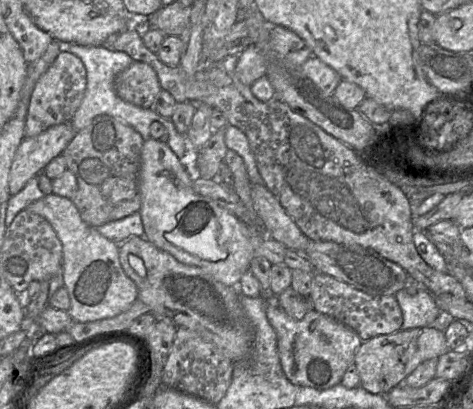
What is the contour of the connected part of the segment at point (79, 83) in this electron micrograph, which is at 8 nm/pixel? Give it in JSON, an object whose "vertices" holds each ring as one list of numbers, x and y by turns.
{"vertices":[[61,51,35,85,26,118,25,137,34,137,51,126,71,122,82,102,86,85,87,73,81,59,68,51]]}

